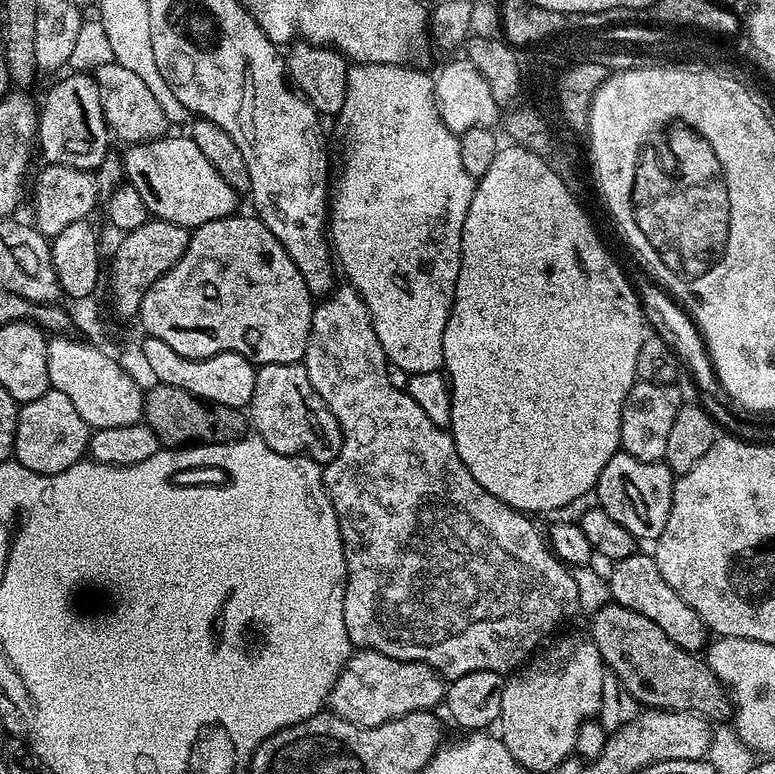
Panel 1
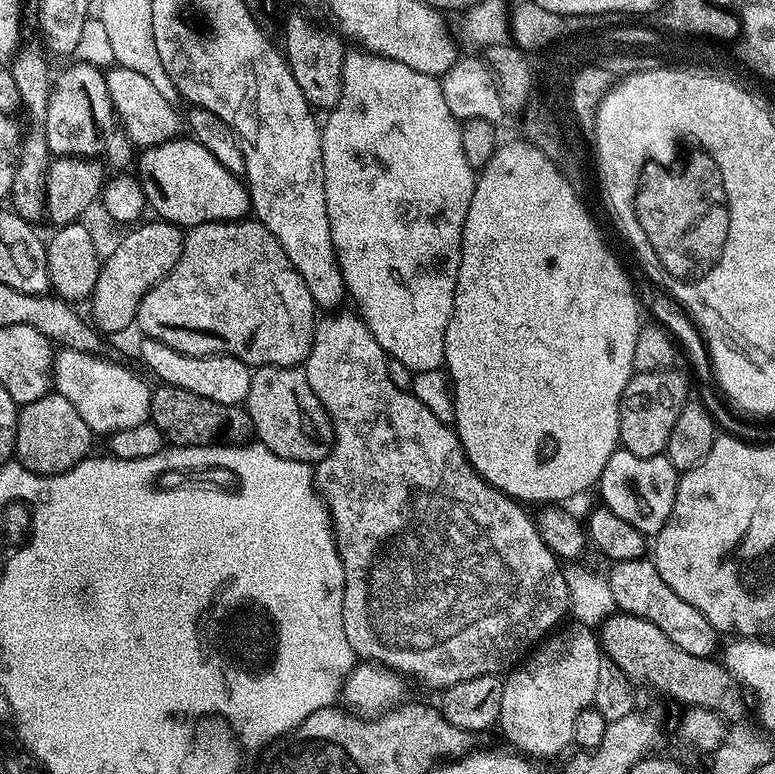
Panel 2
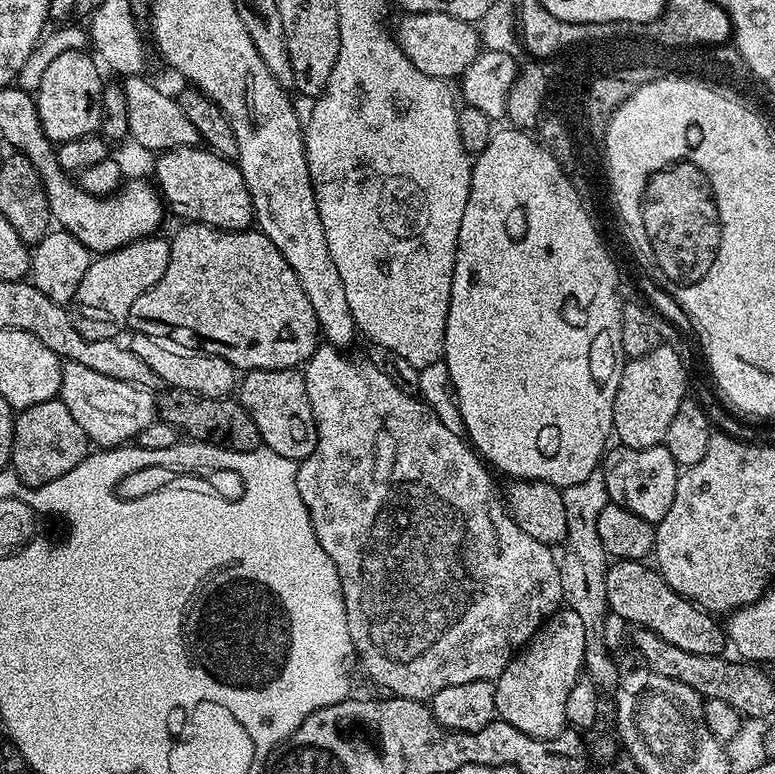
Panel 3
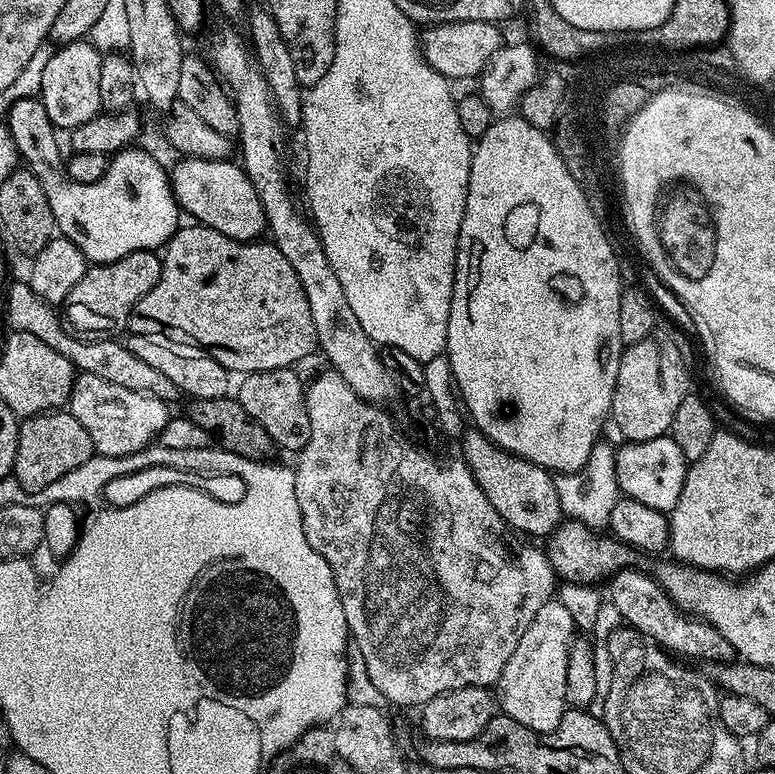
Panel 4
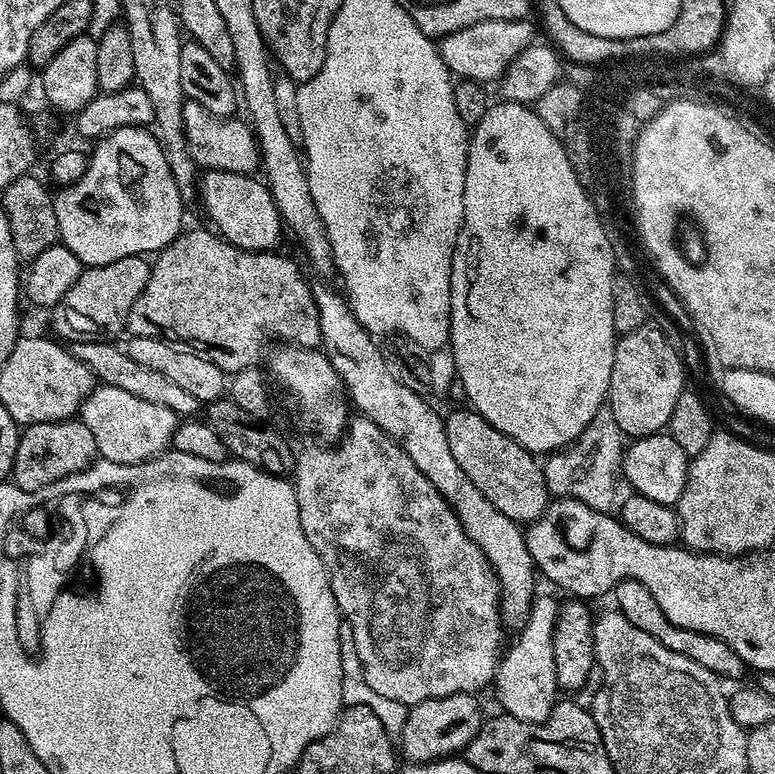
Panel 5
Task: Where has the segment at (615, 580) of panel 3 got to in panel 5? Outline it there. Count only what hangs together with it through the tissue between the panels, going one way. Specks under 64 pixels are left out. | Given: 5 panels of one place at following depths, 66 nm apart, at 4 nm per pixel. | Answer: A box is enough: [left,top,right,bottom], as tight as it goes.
[614,580,746,682]

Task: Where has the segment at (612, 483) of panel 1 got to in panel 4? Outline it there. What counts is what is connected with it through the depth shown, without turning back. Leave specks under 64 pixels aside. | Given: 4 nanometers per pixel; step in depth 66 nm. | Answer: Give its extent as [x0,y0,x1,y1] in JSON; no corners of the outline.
[616,434,690,514]

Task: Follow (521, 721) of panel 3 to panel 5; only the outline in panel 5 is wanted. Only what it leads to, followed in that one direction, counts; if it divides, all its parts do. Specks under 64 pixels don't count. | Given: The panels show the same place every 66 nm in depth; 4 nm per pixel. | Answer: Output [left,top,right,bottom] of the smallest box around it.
[494,595,561,724]

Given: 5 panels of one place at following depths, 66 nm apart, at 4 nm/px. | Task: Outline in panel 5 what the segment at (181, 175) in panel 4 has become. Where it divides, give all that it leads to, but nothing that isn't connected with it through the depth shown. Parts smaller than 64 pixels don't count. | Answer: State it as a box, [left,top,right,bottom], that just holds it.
[200,171,286,252]

